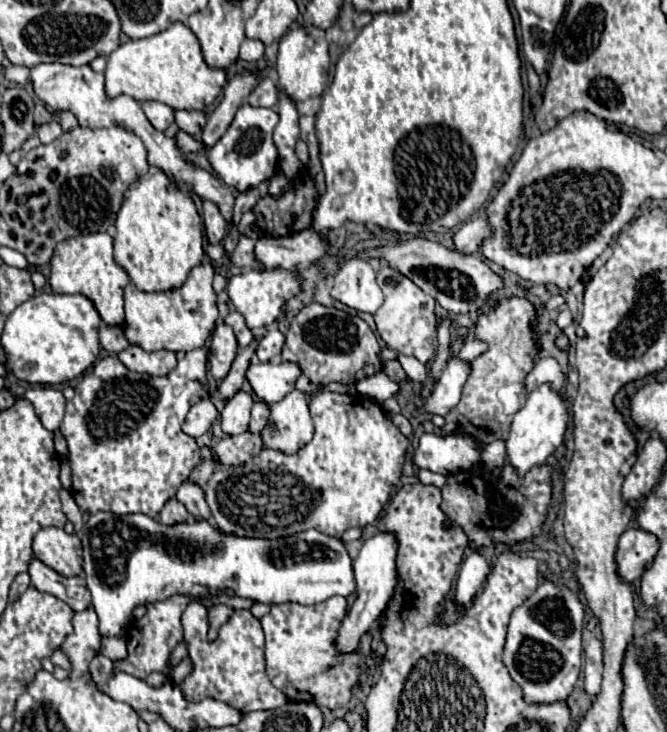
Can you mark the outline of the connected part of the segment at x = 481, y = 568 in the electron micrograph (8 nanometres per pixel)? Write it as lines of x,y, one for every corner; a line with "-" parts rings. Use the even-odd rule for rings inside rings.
479,549
469,551
465,561
461,563
461,573
457,577
455,597
461,605
469,605
471,599
477,595
477,589
487,579
487,561

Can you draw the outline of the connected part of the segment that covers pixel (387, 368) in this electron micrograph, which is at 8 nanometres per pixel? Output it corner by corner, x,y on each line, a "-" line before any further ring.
398,360
387,361
383,366
383,372
393,381
400,383
407,380
407,375

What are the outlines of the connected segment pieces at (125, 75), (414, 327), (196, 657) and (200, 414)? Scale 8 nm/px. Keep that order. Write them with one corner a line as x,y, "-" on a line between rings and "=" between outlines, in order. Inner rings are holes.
175,21
169,29
119,45
107,57
105,69
105,91
107,97
117,97
121,93
137,99
137,101
161,101
171,109
199,109
203,111
211,105
221,89
227,85
225,69
211,69
201,53
199,39
193,31
=
381,265
377,273
377,283
385,295
383,305
373,315
381,339
387,343
387,347
403,355
417,357
421,363
429,363
429,359
435,355
435,345
433,345
435,325
437,325
435,313
433,313
435,299
427,295
423,289
415,287
411,279
407,279
405,275
401,275
397,269
389,265
=
191,603
183,611
183,631
187,657
191,661
191,673
181,681
181,691
187,701
201,701
213,697
231,707
239,707
243,713
277,709
287,703
281,689
273,687
265,671
265,639
259,619
249,611
237,609
227,623
221,625
215,641
207,641
207,633
191,633
=
201,399
199,403
195,403
189,409
185,423
183,423
183,431
191,437
201,437
203,433
207,433
211,429
217,415
219,415
219,411
211,403
211,399

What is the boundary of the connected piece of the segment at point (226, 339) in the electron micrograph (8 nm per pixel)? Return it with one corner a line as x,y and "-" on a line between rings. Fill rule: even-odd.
219,323
213,331
209,343
209,371
215,379
223,379
229,373
229,367
237,355
237,339
233,329
225,323

